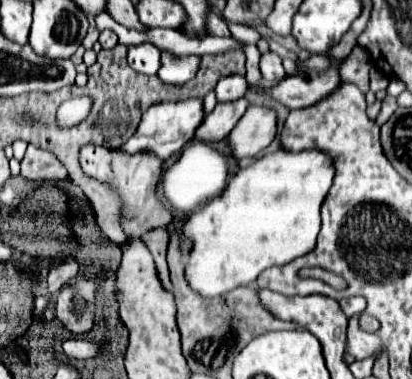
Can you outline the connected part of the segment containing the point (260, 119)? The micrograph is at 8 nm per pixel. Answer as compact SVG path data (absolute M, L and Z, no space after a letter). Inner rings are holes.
M248 106L236 128L226 136L230 154L240 158L252 158L264 150L276 136L276 112L266 106Z

